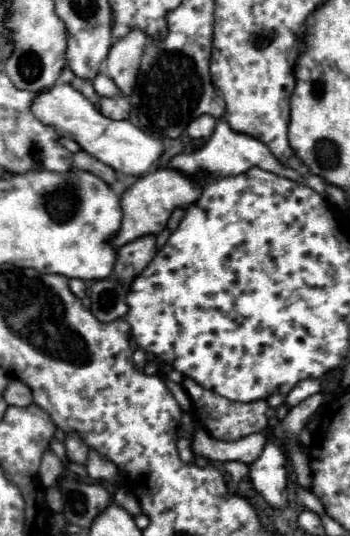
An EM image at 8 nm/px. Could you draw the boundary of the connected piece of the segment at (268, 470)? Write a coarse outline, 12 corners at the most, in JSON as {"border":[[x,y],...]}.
{"border":[[267,442],[249,466],[253,486],[273,508],[287,508],[289,460]]}

